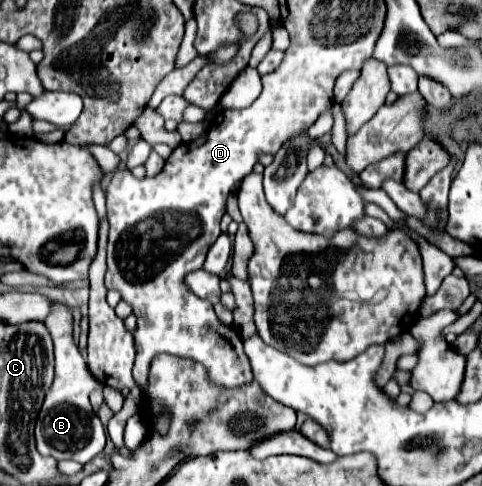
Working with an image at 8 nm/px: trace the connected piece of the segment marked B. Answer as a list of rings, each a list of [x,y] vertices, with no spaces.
[[[56,302],[52,314],[44,322],[54,340],[56,354],[56,376],[44,398],[42,410],[36,420],[36,446],[44,456],[52,456],[56,460],[76,460],[80,464],[90,462],[104,450],[106,430],[98,416],[94,416],[88,394],[94,388],[102,388],[102,384],[90,374],[82,354],[78,352],[72,340],[72,312],[68,306]]]

